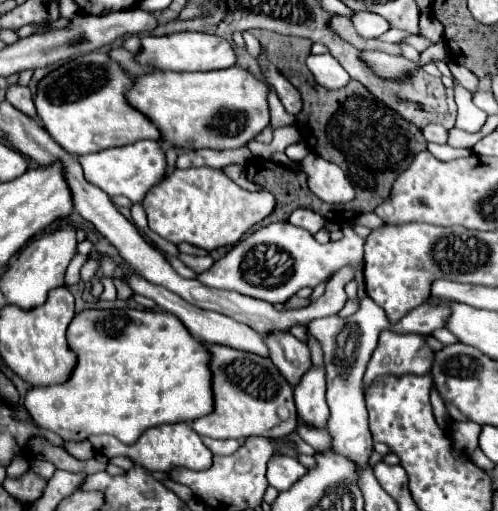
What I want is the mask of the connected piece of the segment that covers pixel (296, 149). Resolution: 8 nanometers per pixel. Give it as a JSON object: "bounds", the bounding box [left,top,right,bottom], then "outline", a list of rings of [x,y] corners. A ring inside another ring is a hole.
{"bounds":[285,142,311,162],"outline":[[[299,142],[299,144],[291,144],[287,150],[285,150],[285,154],[291,158],[291,160],[295,160],[295,162],[299,162],[299,160],[303,160],[303,156],[307,156],[311,150],[307,148],[307,144],[305,142]]]}

